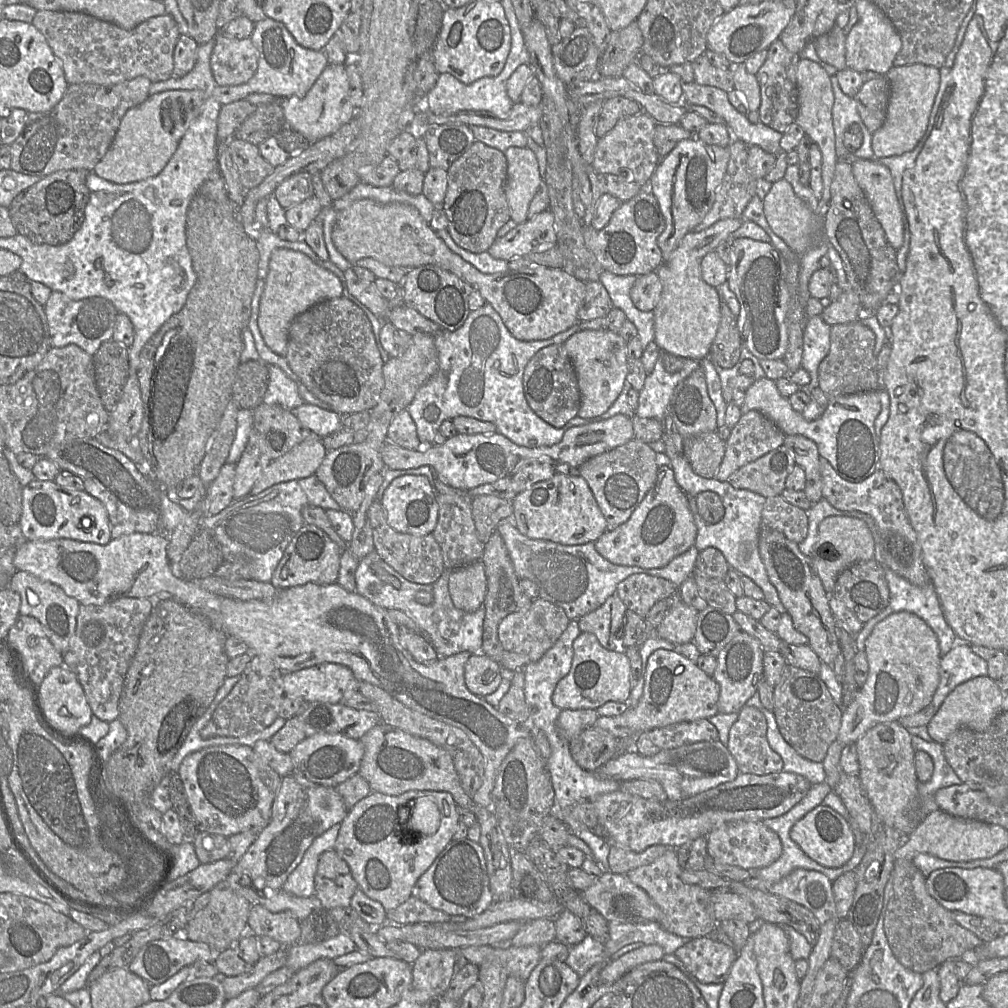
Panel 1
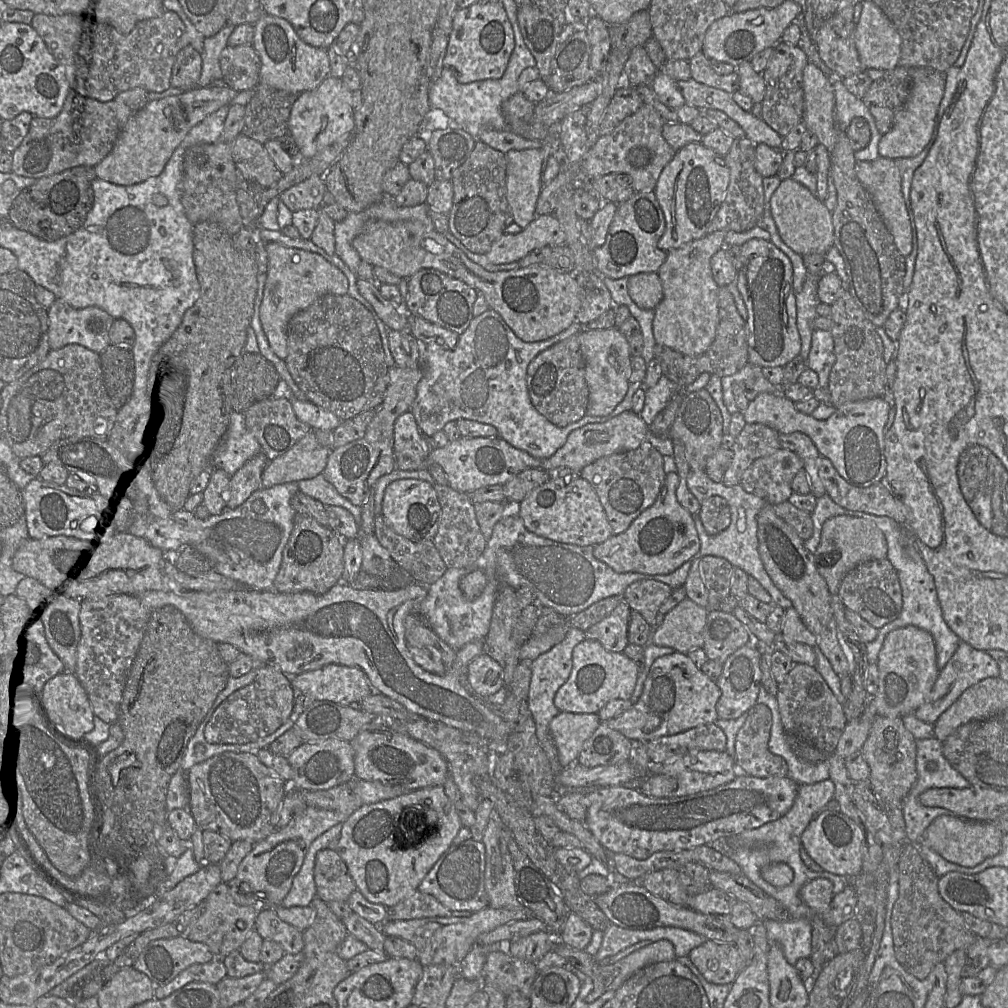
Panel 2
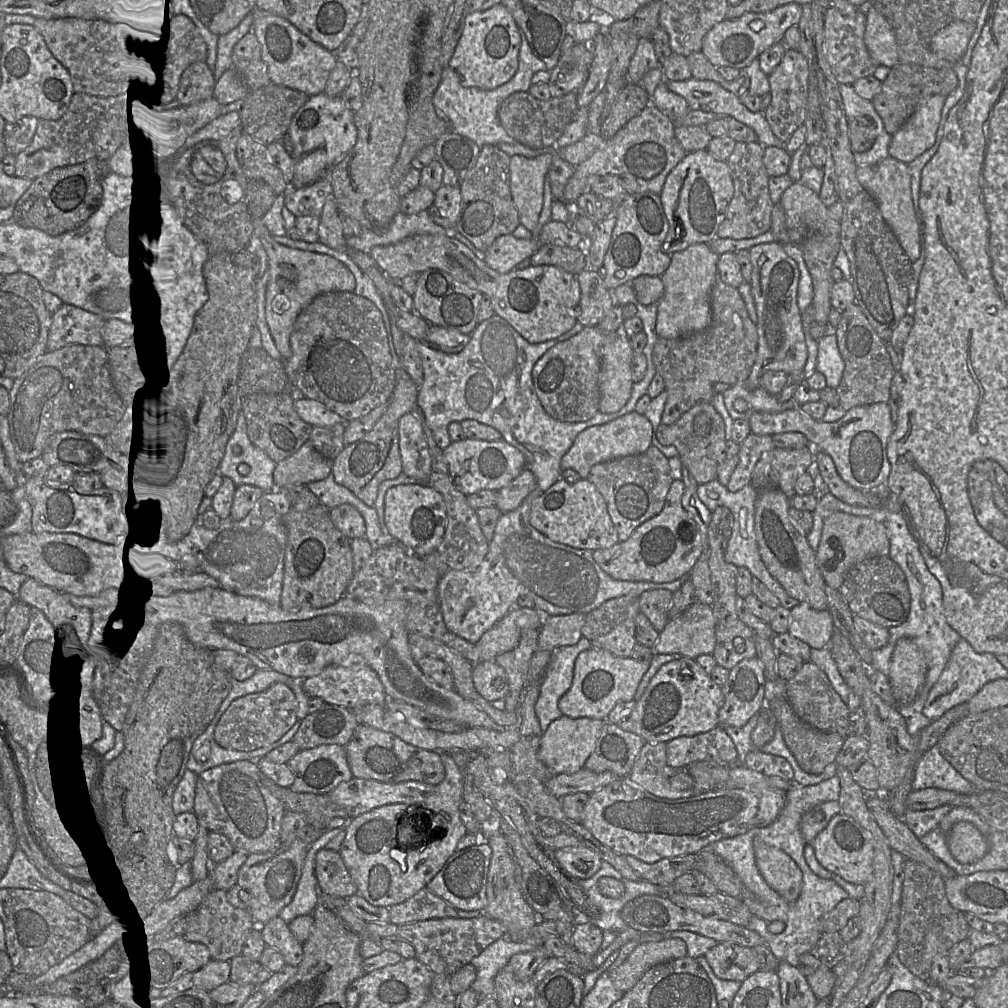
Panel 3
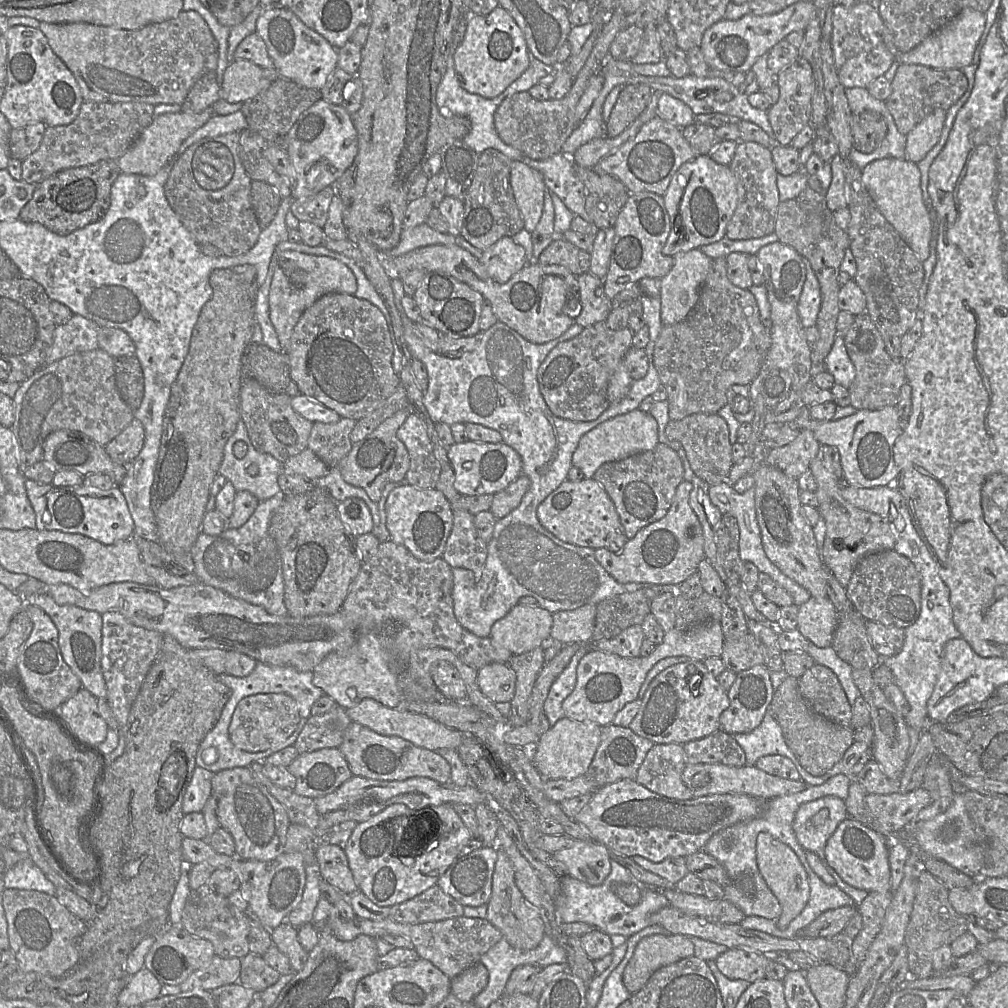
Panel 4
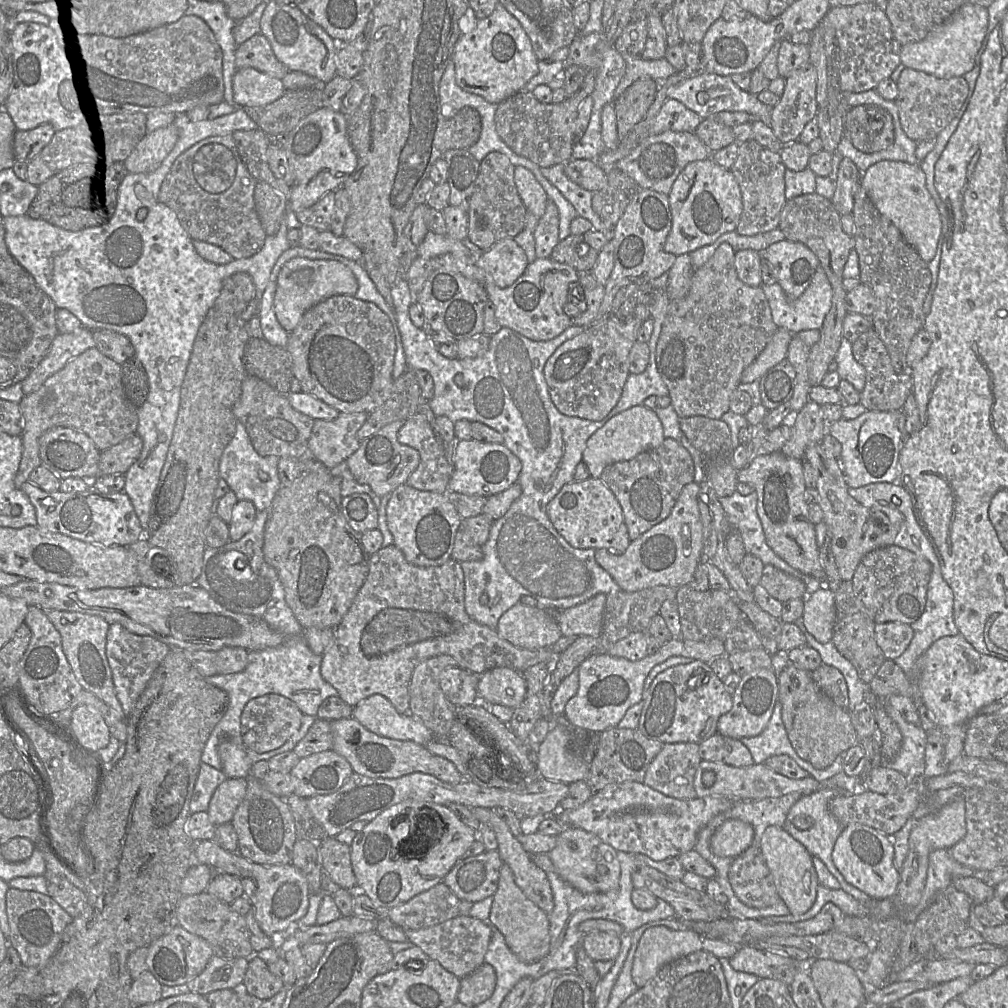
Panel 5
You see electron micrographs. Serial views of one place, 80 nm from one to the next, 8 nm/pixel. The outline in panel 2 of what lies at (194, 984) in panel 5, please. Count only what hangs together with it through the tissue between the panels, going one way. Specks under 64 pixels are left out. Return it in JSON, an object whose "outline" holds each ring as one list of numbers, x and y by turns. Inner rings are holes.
{"outline":[[214,958,212,961,202,964,194,964,179,973,166,985,154,990,154,998,164,999,190,982,205,982,216,985,227,977,227,969,222,958]]}

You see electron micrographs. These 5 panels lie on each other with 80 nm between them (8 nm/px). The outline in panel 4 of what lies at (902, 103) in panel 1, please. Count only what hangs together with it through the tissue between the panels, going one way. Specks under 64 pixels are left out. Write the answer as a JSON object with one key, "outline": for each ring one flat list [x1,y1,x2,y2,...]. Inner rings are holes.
{"outline":[[943,109,935,110,906,135,906,160,918,163,936,145,940,139,945,114]]}

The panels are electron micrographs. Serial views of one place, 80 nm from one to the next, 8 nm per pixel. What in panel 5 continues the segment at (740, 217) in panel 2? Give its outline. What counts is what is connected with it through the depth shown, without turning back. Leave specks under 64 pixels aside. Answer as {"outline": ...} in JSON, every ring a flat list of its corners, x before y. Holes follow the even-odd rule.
{"outline":[[755,140,739,144,738,156,730,171,741,191,743,210,735,232,754,236,779,227,785,202,785,172,787,168,778,152,773,152]]}

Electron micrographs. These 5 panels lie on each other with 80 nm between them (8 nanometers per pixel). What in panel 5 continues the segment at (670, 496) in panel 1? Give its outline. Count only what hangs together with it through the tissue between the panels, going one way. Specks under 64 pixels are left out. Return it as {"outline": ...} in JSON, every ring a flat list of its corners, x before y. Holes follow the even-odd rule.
{"outline":[[697,482,686,484,681,490,669,516,637,539,631,541,624,553,615,555,607,549,595,549,596,562,610,574,621,591,636,592,656,586,678,589,690,583,703,555,703,527,697,502,699,490,700,487]]}

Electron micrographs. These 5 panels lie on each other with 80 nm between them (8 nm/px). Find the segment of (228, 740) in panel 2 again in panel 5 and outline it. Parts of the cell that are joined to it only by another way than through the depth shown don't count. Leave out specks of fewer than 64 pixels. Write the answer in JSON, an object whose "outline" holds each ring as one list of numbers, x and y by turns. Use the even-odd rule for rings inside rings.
{"outline":[[266,694,250,700,241,714,241,737,243,745,259,754,281,747,300,728,303,713,297,705,279,694]]}

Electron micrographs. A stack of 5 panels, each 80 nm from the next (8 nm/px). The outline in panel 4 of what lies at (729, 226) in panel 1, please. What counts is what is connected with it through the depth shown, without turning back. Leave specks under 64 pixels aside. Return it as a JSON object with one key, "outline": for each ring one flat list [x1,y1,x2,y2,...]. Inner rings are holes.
{"outline":[[699,248,673,257,673,267,661,278,662,326,680,322,689,314,713,264]]}

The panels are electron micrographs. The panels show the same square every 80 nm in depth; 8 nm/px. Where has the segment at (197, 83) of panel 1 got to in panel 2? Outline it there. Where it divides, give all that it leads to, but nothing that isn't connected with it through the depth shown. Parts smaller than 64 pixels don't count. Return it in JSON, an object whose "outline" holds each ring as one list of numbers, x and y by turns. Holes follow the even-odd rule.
{"outline":[[226,25,217,34,205,38,203,43,202,71,198,87,208,87,221,81,220,54,229,45,228,40,237,25]]}

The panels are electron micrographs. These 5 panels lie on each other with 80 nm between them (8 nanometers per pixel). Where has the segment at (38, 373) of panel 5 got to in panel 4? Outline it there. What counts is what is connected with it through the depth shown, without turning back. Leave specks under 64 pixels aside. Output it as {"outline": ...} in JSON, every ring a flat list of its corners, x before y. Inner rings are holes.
{"outline":[[77,314,65,324,57,325,45,364,54,363,71,354,98,349,99,328,95,322]]}

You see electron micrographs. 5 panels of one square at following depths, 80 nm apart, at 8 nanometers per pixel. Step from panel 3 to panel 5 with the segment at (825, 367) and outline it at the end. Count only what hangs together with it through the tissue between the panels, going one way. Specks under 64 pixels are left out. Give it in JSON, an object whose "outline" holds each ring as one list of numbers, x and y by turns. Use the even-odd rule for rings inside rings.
{"outline":[[843,337,834,362,829,371,836,370,842,380,850,382,854,388,861,392,866,383,864,367,856,361,852,352,852,343]]}

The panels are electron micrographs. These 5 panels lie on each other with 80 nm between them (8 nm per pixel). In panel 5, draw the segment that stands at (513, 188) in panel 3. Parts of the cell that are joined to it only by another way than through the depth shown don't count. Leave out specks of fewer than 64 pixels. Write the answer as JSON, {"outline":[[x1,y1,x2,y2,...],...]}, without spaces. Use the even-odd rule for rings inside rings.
{"outline":[[515,166,515,184,528,212,538,217,544,215,549,198,534,174,523,166]]}

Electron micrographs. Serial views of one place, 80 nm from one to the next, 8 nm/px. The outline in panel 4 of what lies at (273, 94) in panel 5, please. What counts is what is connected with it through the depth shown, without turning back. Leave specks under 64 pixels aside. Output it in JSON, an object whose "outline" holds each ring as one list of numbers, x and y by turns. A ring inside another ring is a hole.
{"outline":[[234,60,224,72,220,98,244,103,266,90,272,83,264,69,248,60]]}

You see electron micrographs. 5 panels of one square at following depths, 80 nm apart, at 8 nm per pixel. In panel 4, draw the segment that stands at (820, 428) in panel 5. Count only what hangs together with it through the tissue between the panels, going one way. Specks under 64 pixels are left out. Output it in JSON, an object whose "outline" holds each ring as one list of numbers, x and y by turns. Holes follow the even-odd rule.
{"outline":[[804,429,789,444,768,450,764,461,797,480,818,456,820,446,813,432]]}

